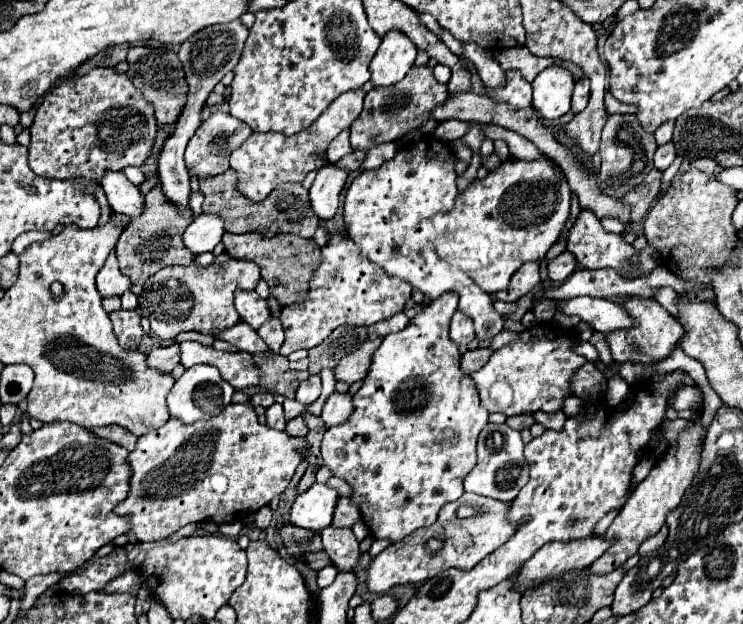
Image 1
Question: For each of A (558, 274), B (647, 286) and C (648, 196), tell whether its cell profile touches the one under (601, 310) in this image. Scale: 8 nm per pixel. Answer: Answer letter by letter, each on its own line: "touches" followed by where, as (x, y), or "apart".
A: apart
B: touches (588, 296)
C: apart

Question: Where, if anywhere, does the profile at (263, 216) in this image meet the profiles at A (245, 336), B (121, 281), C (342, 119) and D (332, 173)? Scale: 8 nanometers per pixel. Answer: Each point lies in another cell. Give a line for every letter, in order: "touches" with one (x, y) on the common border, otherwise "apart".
A: apart
B: apart
C: touches (250, 198)
D: touches (311, 207)

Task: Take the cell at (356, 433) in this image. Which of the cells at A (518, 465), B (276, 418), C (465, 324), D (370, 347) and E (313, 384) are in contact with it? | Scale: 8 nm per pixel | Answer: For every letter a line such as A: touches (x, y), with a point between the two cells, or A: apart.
A: touches (476, 454)
B: apart
C: touches (449, 330)
D: touches (371, 359)
E: apart

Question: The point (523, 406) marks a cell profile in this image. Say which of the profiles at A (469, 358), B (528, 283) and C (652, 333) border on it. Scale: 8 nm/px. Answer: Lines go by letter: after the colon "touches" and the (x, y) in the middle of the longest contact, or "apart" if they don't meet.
A: touches (484, 365)
B: apart
C: apart

